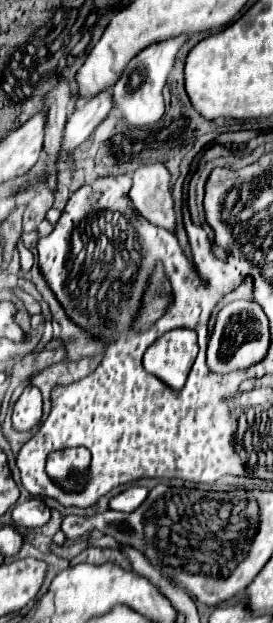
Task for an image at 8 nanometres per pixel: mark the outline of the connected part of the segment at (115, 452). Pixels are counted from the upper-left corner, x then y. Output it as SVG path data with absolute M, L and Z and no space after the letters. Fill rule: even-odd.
M202 286L200 296L202 296L202 304L192 306L192 308L182 306L182 304L168 306L164 316L158 322L154 322L154 326L150 330L130 332L130 338L112 342L106 348L102 362L98 364L98 368L92 374L88 374L86 378L82 378L76 384L70 384L66 388L56 388L52 392L52 402L54 402L52 412L48 414L48 418L44 418L38 432L22 446L22 450L18 452L18 458L16 458L16 464L22 474L22 486L30 494L50 496L50 498L58 500L62 506L86 508L86 506L96 504L112 488L128 484L138 478L182 478L182 480L190 480L190 482L214 484L218 478L222 478L226 474L246 476L246 466L244 466L242 458L238 458L232 442L236 440L236 430L238 430L238 409L244 411L249 408L248 397L252 395L251 392L240 392L241 382L238 378L244 378L242 372L248 372L250 368L228 374L216 374L208 370L206 364L208 323L216 302L222 296L212 294L208 286ZM178 326L186 326L186 328L192 328L198 332L200 354L194 362L194 368L190 370L184 390L174 392L164 382L160 382L156 376L144 374L142 356L156 338L160 338L164 332L178 328ZM68 446L86 446L92 452L92 460L90 460L90 466L86 472L86 490L80 490L78 494L70 494L70 492L62 490L60 486L54 486L52 478L48 478L48 474L46 474L46 456L52 450L60 450L60 448L68 448Z

